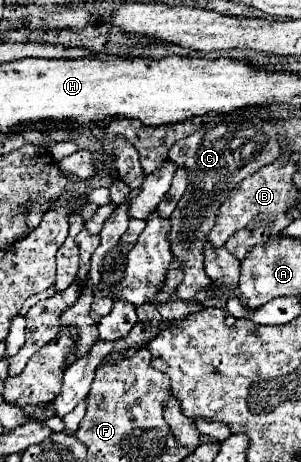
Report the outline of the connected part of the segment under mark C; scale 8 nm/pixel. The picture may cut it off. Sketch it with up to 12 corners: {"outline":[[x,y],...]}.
{"outline":[[261,109],[175,143],[189,187],[171,213],[177,299],[209,287],[203,243],[223,199],[281,155]]}

